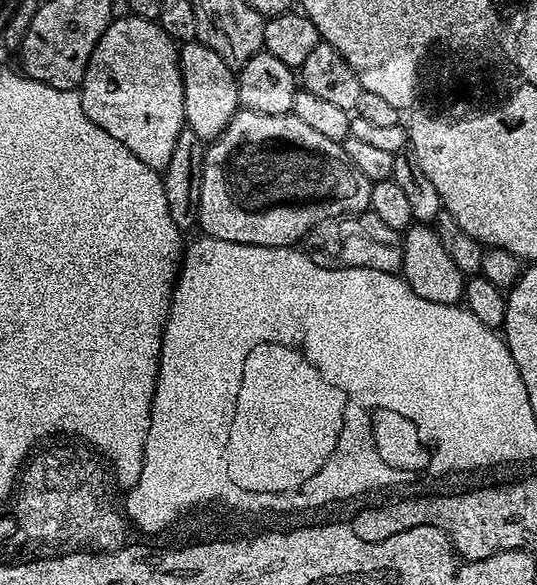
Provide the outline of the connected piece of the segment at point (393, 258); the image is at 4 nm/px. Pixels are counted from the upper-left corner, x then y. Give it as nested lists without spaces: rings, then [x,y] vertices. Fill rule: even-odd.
[[[371,212],[350,214],[344,218],[328,218],[311,228],[303,239],[303,249],[315,264],[333,270],[337,266],[375,268],[375,272],[397,274],[403,264],[402,235],[387,228],[379,216]]]

